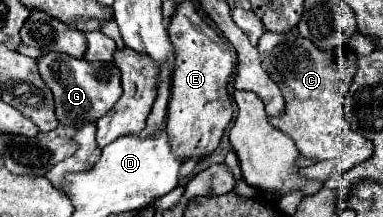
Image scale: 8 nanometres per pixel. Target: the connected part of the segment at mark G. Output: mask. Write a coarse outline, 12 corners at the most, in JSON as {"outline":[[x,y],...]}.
{"outline":[[36,59],[60,125],[94,123],[120,99],[114,63]]}

